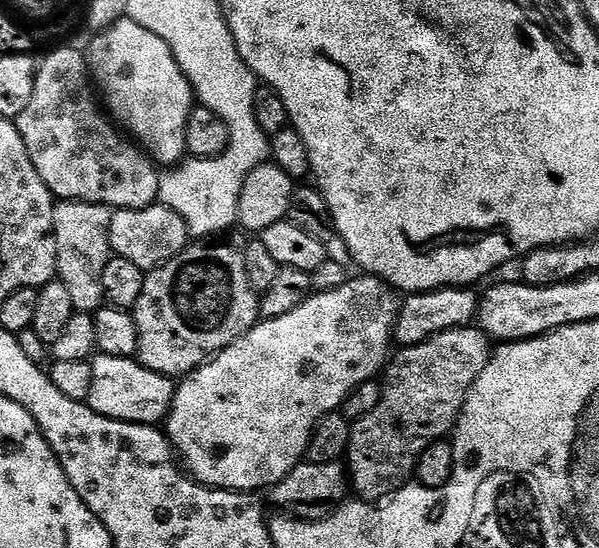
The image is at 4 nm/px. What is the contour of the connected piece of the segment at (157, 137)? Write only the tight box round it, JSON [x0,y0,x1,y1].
[88,17,196,165]

